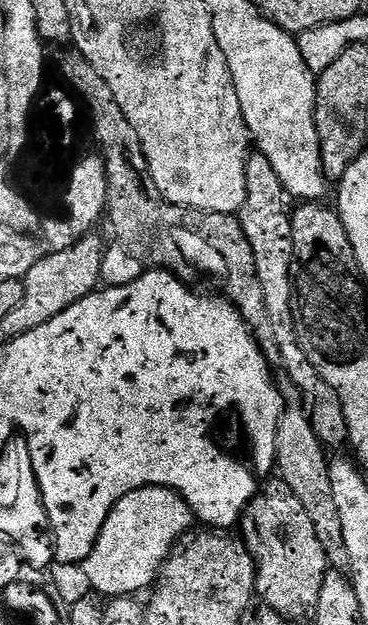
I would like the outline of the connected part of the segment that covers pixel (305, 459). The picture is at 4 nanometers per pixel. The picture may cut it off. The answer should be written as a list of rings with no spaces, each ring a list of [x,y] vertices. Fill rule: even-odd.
[[[299,409],[282,410],[279,425],[275,428],[275,469],[283,476],[283,481],[295,492],[297,500],[303,504],[305,512],[315,524],[313,535],[320,546],[327,550],[328,558],[342,558],[343,537],[340,535],[340,523],[335,518],[335,509],[331,503],[330,482],[326,479],[327,465],[321,455],[321,442],[315,434],[308,414]]]

